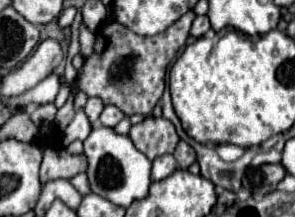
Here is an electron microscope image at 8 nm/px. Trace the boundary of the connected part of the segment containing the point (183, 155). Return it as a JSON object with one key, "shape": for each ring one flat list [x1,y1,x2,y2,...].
{"shape":[[181,141,181,143,177,145,177,149,175,149,173,157,177,159,177,163,179,163,179,167,181,167,181,169,187,169,187,167,195,161,195,151,193,151,185,141]]}

